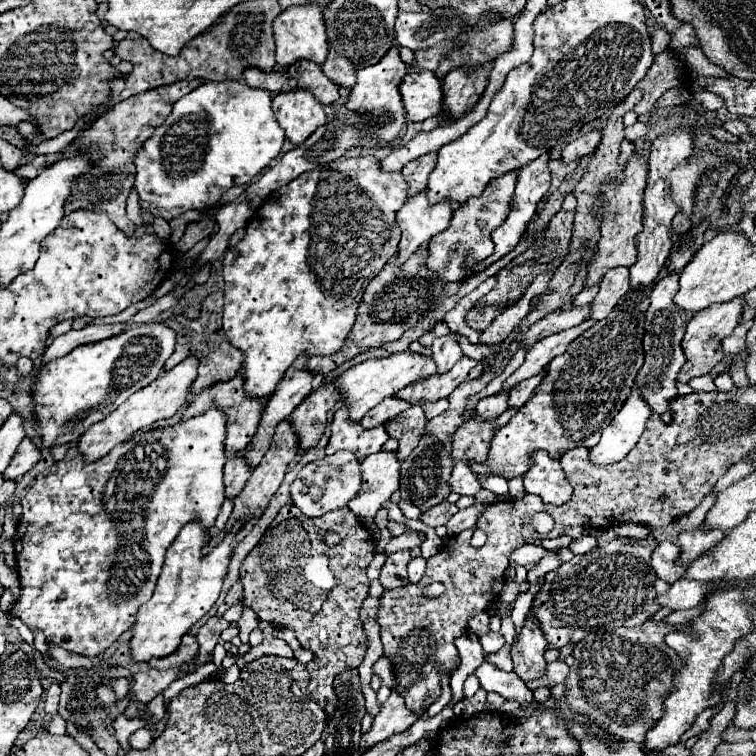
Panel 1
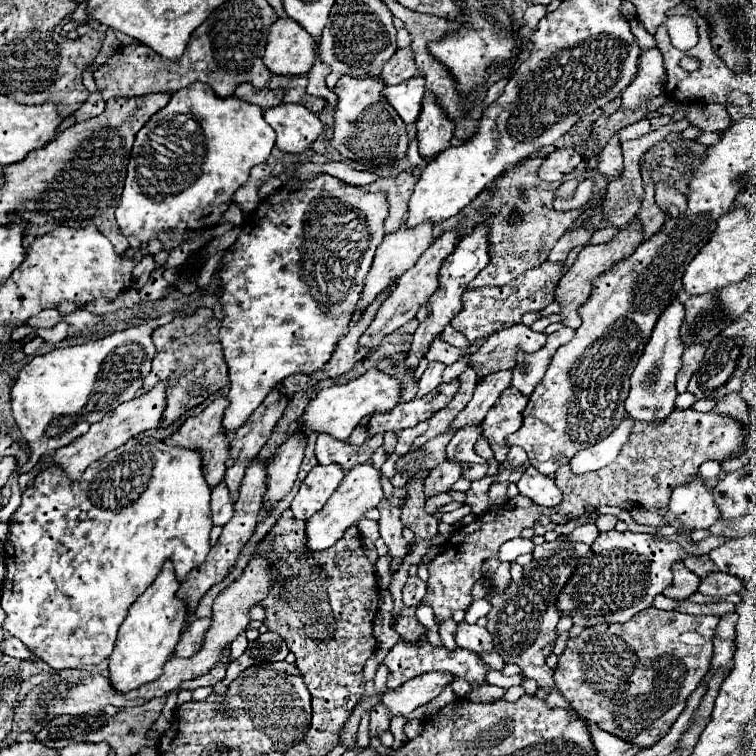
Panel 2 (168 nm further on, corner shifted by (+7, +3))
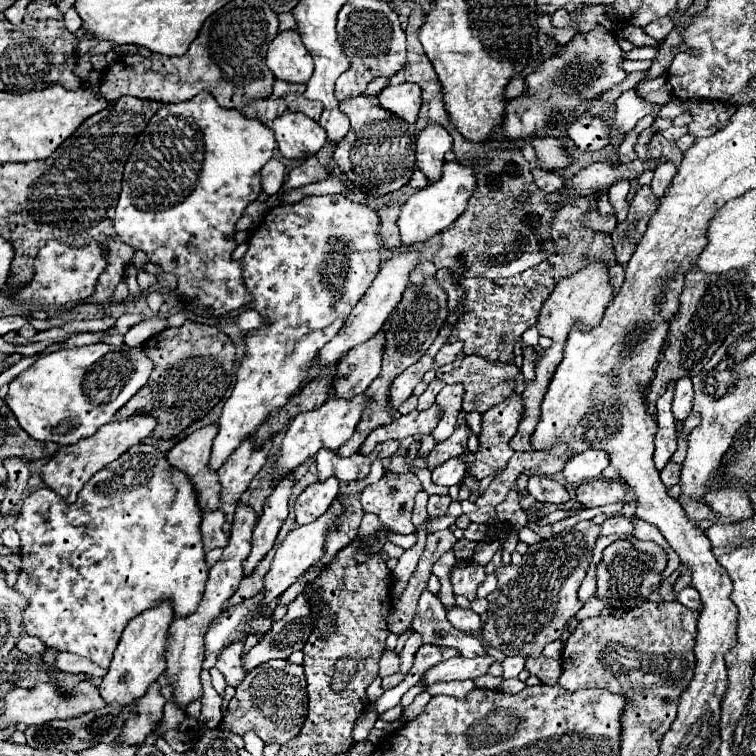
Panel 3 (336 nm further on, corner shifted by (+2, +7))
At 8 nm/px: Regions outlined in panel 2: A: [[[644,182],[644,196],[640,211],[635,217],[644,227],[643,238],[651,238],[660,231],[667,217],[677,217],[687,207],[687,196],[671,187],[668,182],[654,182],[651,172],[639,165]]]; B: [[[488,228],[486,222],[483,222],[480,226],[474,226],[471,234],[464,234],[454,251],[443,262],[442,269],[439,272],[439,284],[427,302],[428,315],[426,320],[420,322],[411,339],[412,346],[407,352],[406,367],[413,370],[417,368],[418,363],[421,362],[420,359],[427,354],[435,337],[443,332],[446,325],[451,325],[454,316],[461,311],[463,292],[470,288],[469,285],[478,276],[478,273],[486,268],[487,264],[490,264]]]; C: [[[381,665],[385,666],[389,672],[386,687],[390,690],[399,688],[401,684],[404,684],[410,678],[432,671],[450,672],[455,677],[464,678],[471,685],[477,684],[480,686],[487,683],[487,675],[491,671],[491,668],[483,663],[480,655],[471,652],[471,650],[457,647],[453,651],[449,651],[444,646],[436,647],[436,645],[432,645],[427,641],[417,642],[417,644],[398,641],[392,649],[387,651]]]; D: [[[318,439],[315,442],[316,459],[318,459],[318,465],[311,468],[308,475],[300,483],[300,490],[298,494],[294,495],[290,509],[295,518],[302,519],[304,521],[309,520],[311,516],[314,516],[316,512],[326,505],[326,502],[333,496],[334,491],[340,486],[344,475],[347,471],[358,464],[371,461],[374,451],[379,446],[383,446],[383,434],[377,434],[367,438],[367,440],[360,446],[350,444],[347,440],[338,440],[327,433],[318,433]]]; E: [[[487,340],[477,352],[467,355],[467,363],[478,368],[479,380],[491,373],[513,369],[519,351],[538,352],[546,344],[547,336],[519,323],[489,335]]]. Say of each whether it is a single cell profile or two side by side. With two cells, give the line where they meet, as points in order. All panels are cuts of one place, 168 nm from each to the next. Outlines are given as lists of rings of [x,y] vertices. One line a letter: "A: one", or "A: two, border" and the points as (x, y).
A: two, border (655, 183), (654, 200), (666, 217)
B: one
C: one
D: two, border (318, 463), (335, 462), (346, 471)
E: one

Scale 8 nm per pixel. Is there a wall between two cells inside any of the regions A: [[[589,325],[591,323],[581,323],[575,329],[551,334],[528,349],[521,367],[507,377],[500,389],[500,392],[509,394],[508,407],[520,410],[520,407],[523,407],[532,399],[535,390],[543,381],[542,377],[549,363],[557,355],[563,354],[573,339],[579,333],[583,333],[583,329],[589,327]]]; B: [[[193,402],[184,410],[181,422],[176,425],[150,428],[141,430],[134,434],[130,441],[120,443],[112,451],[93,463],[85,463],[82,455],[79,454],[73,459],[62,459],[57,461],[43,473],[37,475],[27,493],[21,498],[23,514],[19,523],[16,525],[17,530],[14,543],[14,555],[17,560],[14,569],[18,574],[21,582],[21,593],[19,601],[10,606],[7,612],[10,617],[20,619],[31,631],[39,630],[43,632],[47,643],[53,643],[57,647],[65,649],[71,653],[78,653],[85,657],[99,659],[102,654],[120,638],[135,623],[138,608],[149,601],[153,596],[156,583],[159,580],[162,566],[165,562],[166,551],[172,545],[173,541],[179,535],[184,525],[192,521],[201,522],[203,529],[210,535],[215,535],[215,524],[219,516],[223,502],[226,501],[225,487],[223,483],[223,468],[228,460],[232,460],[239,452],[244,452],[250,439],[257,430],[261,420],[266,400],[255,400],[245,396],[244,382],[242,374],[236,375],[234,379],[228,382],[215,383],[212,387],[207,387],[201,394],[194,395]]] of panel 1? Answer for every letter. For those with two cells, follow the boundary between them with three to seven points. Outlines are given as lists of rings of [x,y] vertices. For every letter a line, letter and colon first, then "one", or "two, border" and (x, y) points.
A: two, border (543, 374), (539, 373), (525, 378), (506, 392)
B: two, border (181, 422), (209, 408), (219, 409), (225, 416), (223, 443), (228, 459)

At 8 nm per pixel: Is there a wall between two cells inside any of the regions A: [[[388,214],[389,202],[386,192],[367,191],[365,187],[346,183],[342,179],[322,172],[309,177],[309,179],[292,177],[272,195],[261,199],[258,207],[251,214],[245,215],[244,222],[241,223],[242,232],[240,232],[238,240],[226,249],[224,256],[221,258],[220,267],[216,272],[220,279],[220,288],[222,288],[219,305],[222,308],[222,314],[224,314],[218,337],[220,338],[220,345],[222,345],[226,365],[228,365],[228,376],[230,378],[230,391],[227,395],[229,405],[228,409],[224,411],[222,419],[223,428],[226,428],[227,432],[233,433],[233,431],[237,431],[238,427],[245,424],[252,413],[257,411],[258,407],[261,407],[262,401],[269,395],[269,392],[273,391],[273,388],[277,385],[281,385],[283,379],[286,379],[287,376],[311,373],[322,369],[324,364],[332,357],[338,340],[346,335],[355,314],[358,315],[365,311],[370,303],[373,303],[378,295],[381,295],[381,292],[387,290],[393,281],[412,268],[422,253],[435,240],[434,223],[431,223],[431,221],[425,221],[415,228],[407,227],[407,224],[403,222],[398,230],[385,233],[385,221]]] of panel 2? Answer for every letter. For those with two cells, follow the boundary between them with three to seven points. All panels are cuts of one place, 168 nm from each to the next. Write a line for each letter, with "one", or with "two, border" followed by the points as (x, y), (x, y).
A: two, border (385, 233), (375, 249), (373, 260), (365, 276), (354, 309), (355, 313)

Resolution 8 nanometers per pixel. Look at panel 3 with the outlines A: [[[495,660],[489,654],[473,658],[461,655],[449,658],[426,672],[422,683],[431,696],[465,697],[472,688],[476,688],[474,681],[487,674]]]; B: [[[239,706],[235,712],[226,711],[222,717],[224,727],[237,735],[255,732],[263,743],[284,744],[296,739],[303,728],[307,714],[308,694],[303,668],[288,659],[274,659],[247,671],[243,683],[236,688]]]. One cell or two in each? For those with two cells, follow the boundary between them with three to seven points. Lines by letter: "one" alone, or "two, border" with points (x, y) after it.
A: two, border (473, 681), (470, 679), (453, 679), (434, 682), (425, 687)
B: one

